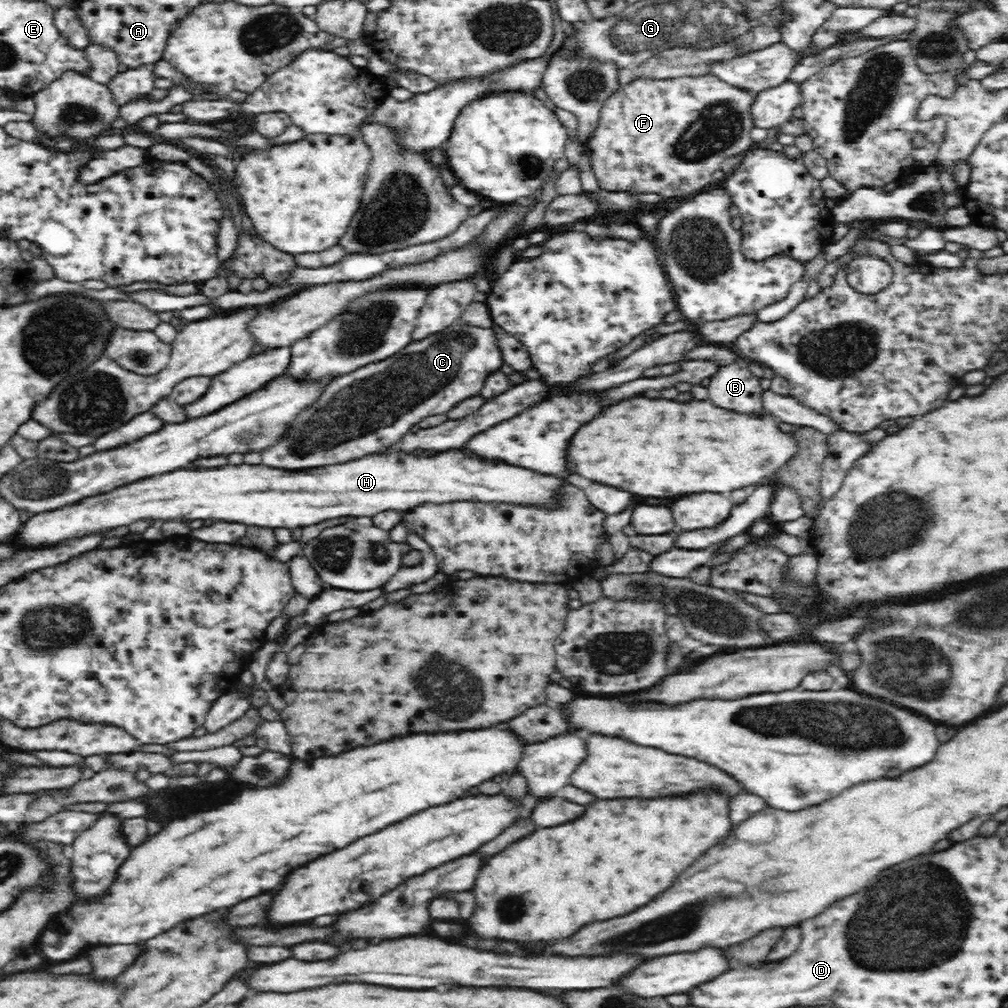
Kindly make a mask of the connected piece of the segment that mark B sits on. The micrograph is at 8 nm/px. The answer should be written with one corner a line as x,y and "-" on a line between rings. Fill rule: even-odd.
740,358
722,366
708,384
708,398
728,410
762,410
762,392
760,378
756,378
748,362

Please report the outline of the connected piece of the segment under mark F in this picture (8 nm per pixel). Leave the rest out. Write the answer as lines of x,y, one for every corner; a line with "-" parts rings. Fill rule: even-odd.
714,75
706,76
684,76
673,79
655,79
650,77
634,77
630,82
615,92
606,100
601,107
601,114
596,126
594,134
585,142
585,154
590,159
590,169
596,174
598,180
598,188
608,190
608,192
620,192
620,190
628,190
628,192
640,192
640,194
657,193
661,196
686,196
686,194
694,194
700,192
702,188
710,186
712,174
716,170
720,170
720,164
728,158
728,156
736,156
742,150
748,150
752,146
750,132
754,127
754,121
751,116
750,108
755,99
754,94
734,88
724,80

